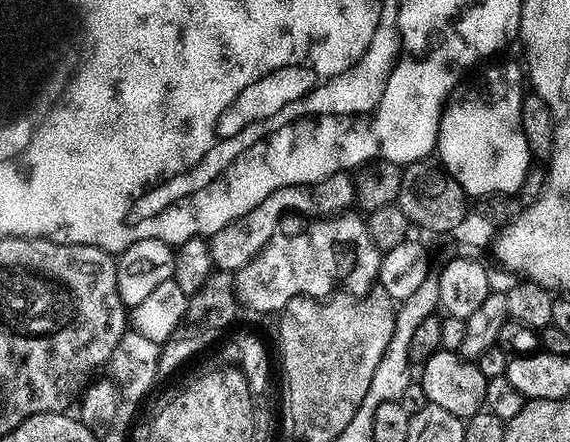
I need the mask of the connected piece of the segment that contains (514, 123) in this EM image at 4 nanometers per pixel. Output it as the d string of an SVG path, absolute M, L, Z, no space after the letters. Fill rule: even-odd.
M514 62L484 66L471 82L466 80L455 86L447 98L438 125L436 158L467 196L517 195L532 165L528 140L524 140L520 124L524 70Z

